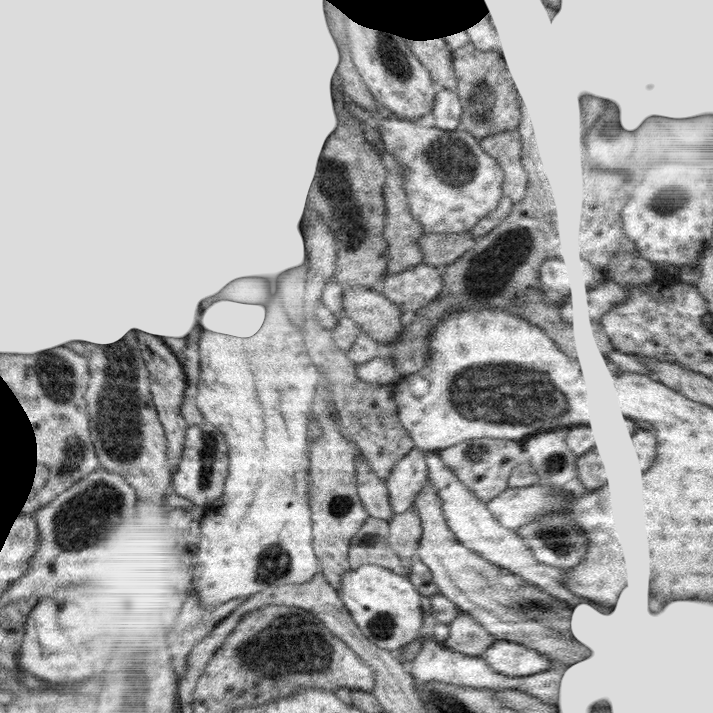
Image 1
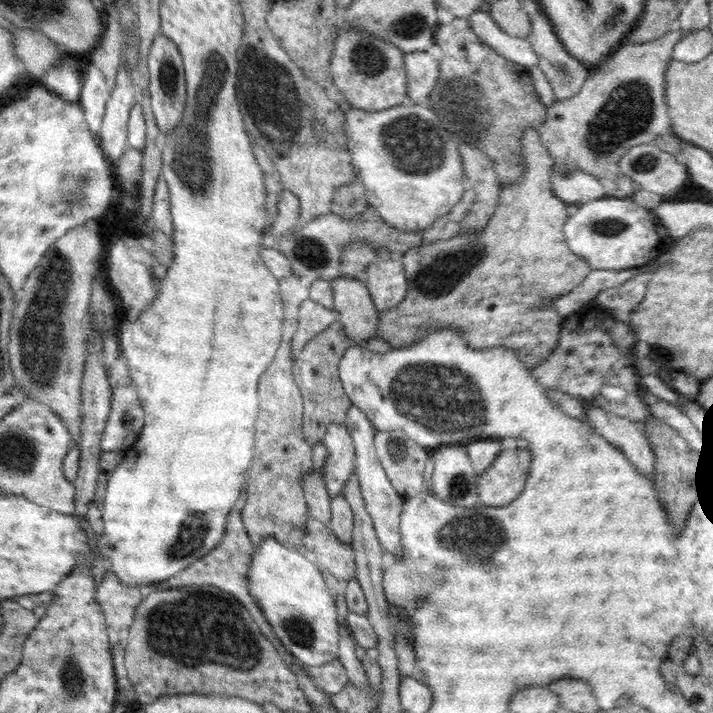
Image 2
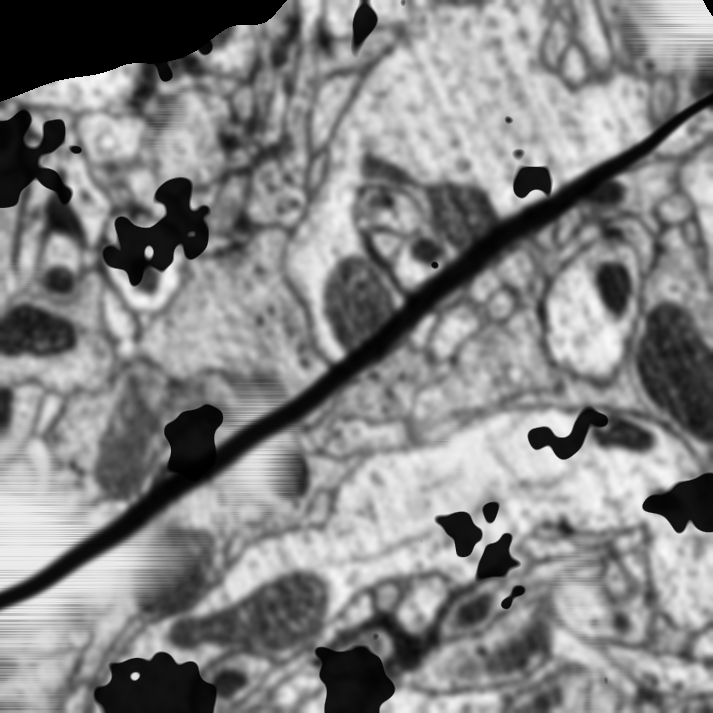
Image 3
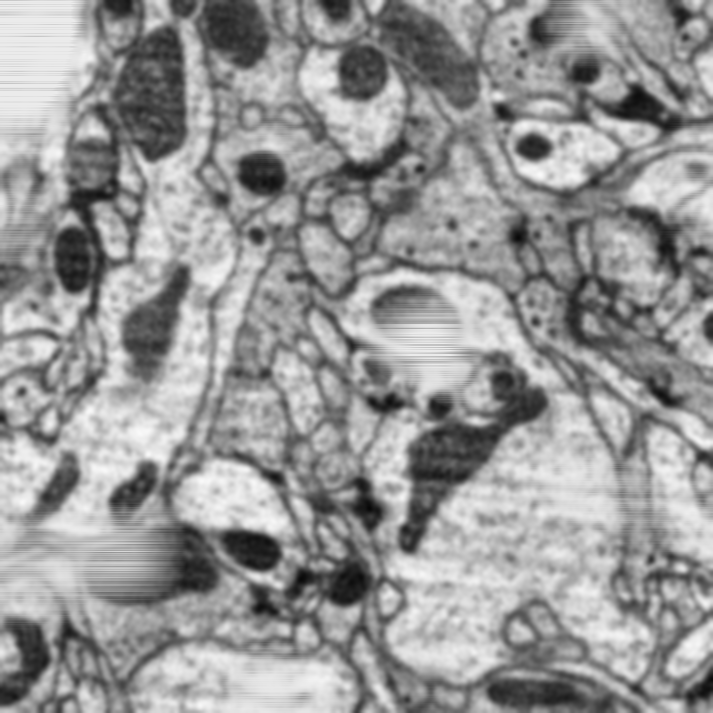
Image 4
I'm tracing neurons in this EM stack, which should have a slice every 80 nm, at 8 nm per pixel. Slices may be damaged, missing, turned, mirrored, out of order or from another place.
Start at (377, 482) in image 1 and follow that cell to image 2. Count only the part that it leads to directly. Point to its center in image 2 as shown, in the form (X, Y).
(318, 502)

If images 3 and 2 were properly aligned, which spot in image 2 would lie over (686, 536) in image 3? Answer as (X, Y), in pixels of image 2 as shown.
(68, 546)

